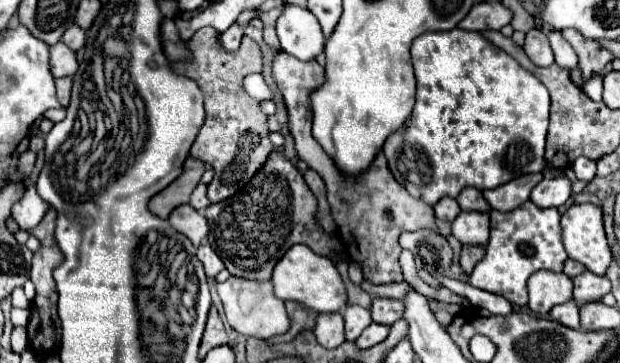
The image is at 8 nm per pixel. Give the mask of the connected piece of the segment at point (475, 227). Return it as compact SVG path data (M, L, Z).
M460 212L452 222L452 234L462 244L488 244L490 214L488 212Z

